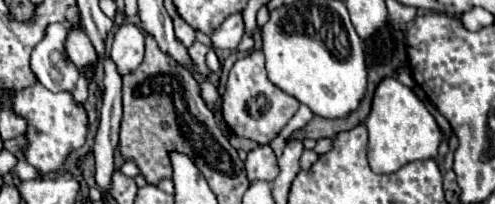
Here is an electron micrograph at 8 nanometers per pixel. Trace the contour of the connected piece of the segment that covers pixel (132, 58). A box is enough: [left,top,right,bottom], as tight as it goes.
[110,22,144,76]

